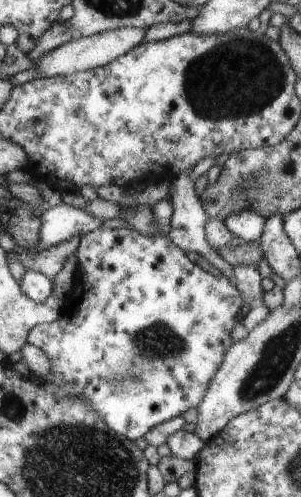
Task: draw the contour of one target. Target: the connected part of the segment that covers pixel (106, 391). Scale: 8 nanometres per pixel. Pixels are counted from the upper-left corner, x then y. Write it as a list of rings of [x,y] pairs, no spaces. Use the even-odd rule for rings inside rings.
[[[129,227],[116,230],[97,229],[82,236],[75,255],[78,264],[76,274],[74,274],[74,286],[63,307],[61,318],[52,323],[38,324],[30,330],[27,337],[27,343],[43,351],[50,360],[51,368],[44,380],[53,386],[55,397],[59,399],[68,395],[73,399],[74,395],[79,395],[92,406],[95,412],[102,416],[105,424],[108,424],[113,432],[130,441],[143,438],[154,426],[181,417],[183,412],[190,407],[198,407],[201,399],[205,396],[212,376],[220,367],[224,352],[227,352],[227,349],[234,342],[231,338],[231,331],[236,323],[243,321],[243,319],[239,320],[238,312],[246,304],[234,282],[223,275],[220,279],[215,278],[194,262],[190,262],[187,255],[180,248],[177,248],[167,235],[143,236],[143,233],[132,231]]]

